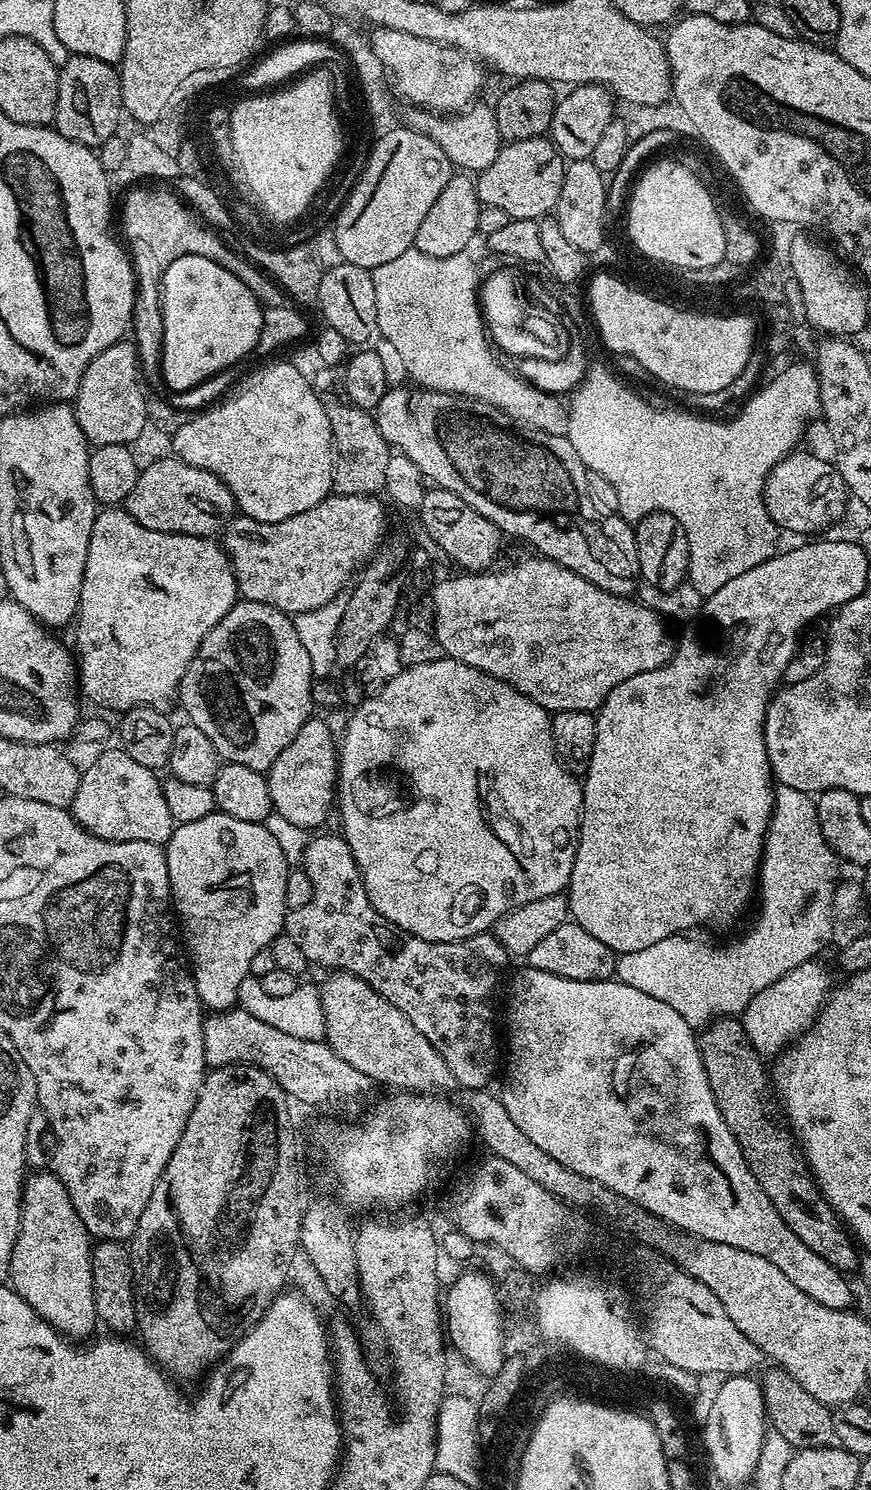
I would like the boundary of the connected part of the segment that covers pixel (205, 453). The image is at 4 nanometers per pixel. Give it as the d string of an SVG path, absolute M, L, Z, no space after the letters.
M272 364L249 388L241 390L237 396L229 398L225 404L216 404L213 408L208 408L205 412L200 412L191 417L181 429L170 436L172 442L171 451L179 456L190 466L198 466L202 470L206 470L210 474L214 474L220 479L230 490L230 494L234 494L234 502L236 503L239 515L249 516L258 522L282 522L286 518L294 518L294 514L302 514L302 510L310 510L314 506L318 506L318 502L322 502L332 492L332 431L330 430L330 422L326 418L326 410L321 393L316 393L312 389L312 384L295 368L292 364Z

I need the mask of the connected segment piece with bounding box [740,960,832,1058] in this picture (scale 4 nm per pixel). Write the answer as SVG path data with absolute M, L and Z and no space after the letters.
M808 961L784 974L756 994L741 1013L740 1021L756 1052L763 1057L779 1055L797 1036L815 1023L832 989L827 970L819 961Z

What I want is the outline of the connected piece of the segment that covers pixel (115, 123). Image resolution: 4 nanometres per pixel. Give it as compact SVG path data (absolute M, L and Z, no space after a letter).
M69 55L68 61L59 65L58 106L54 127L66 138L82 146L99 149L106 138L117 135L122 117L120 74L113 65L89 56Z

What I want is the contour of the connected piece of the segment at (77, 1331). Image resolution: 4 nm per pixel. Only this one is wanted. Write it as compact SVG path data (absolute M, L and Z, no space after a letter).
M40 1170L29 1175L24 1181L20 1229L10 1258L8 1280L12 1291L17 1292L61 1336L88 1338L97 1331L94 1282L90 1270L93 1243L93 1237L88 1235L86 1226L82 1226L82 1218L78 1218L78 1210L74 1210L74 1202L70 1202L70 1194L66 1194L66 1186L62 1186L60 1179L51 1170Z

